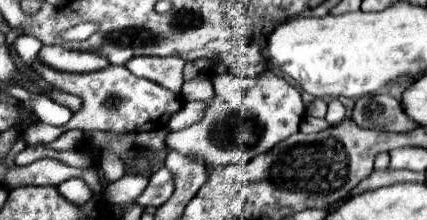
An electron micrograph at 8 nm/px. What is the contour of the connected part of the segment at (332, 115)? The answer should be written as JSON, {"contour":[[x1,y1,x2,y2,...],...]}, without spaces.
{"contour":[[331,100,325,120,329,122,329,126,337,126,343,118,345,118,345,106,339,100]]}

